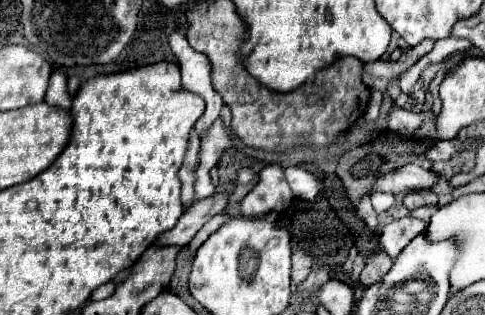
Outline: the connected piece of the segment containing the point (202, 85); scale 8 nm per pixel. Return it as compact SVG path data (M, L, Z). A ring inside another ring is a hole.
M172 33L170 47L180 63L182 85L206 101L206 111L194 125L194 131L202 135L218 119L220 109L224 105L222 97L210 83L210 61L202 53L194 51L182 33Z

